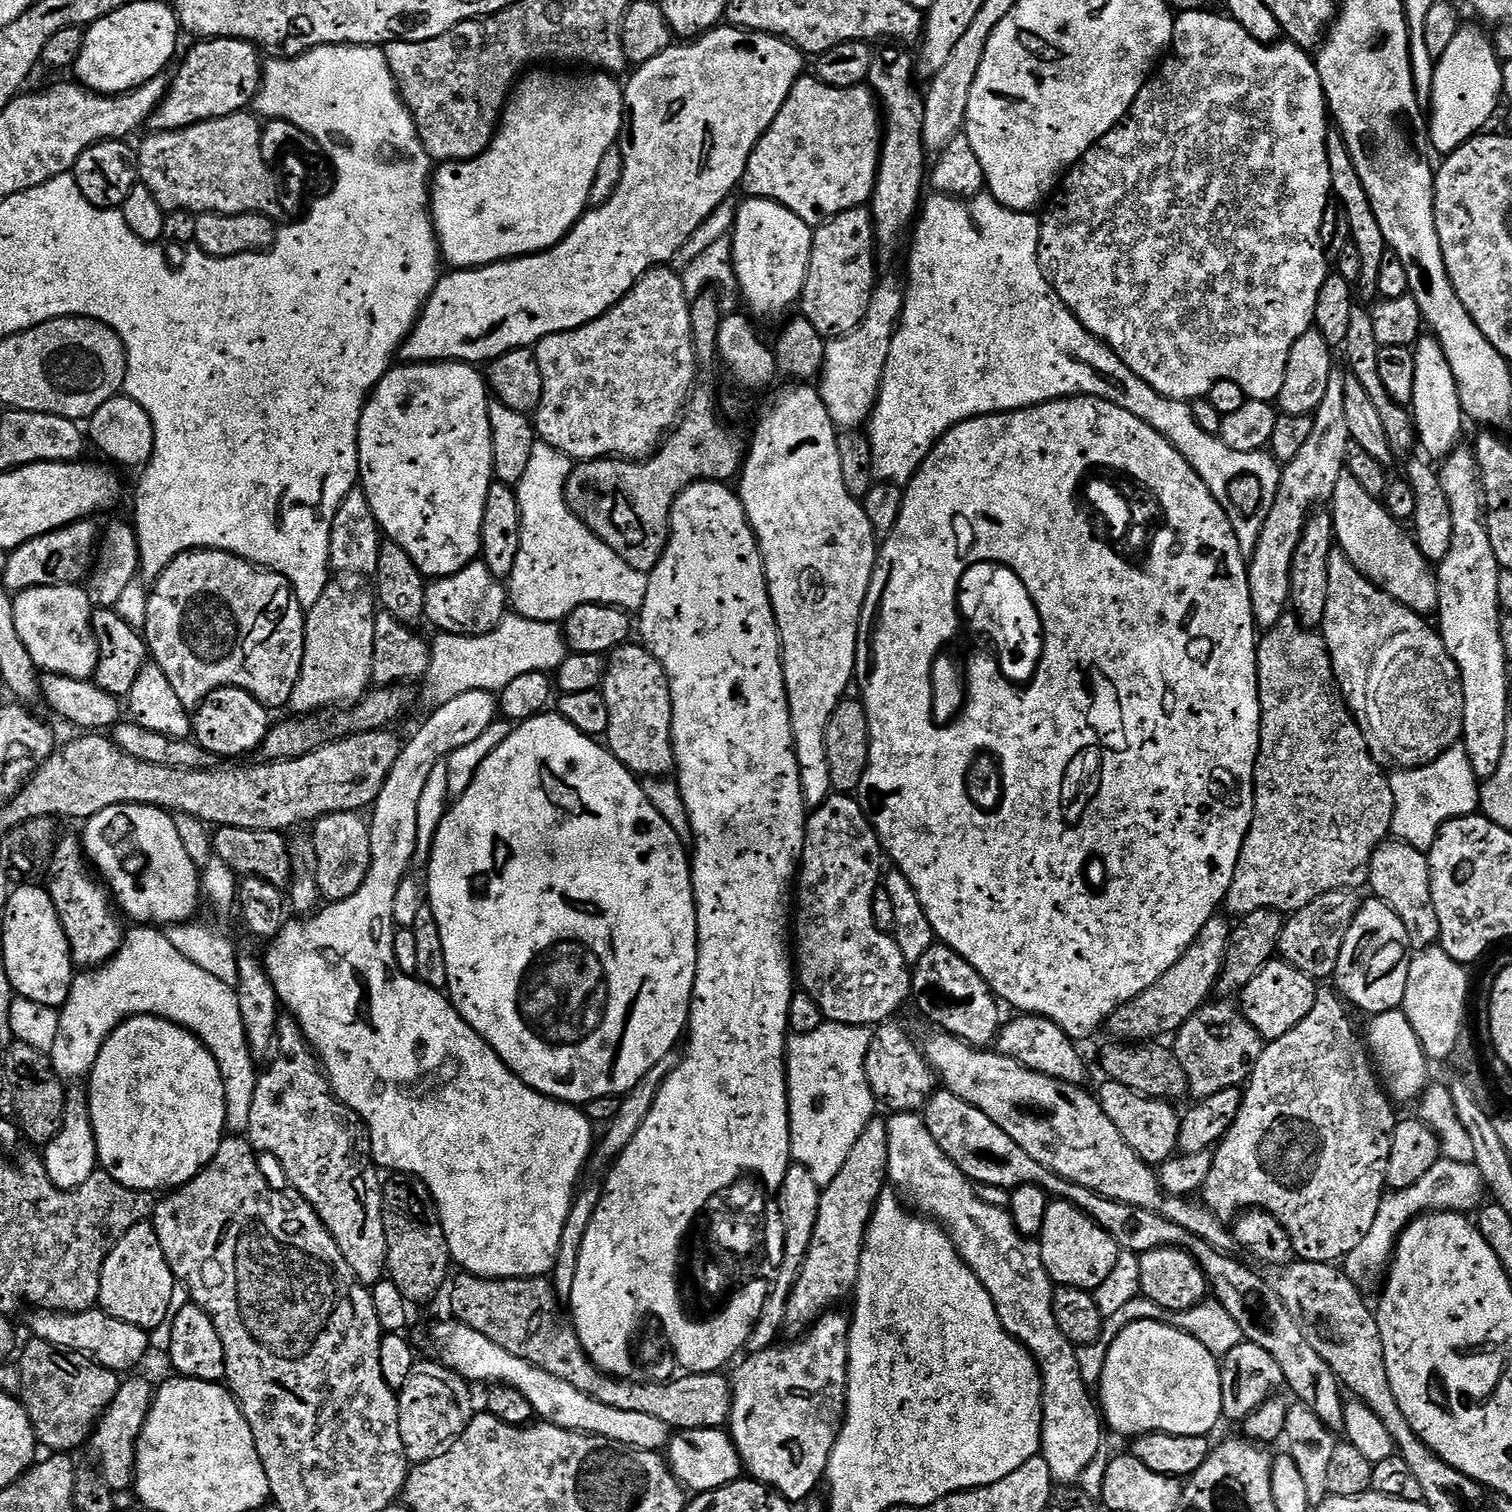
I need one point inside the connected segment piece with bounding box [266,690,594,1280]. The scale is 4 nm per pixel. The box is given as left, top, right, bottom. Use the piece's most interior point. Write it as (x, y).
(501, 1161)

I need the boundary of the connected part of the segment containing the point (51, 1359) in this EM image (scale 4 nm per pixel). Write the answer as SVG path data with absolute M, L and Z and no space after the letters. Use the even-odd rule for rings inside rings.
M29 1339L29 1344L24 1348L24 1358L20 1362L20 1392L28 1417L36 1431L37 1441L44 1444L52 1454L72 1454L75 1448L80 1448L92 1439L94 1429L99 1425L101 1416L112 1405L118 1394L122 1380L115 1372L106 1366L96 1363L95 1360L81 1356L78 1352L65 1352L62 1348L55 1348L45 1340Z

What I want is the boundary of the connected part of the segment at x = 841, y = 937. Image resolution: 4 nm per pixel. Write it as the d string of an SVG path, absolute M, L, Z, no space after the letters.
M833 794L811 809L798 869L800 913L794 916L794 960L798 965L799 987L818 1004L823 1019L833 1024L879 1026L891 1021L912 995L910 966L902 958L895 935L878 930L875 925L872 907L876 889L882 884L880 856L882 860L878 834L855 795Z

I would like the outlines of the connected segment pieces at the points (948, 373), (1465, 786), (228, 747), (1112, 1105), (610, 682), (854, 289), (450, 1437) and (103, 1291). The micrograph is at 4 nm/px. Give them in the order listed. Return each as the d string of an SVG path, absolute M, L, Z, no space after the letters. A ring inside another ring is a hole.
M943 194L933 195L933 200L923 207L921 216L918 220L918 225L915 227L914 233L916 232L916 245L912 248L912 262L909 264L908 276L906 275L906 287L904 289L904 309L900 311L900 323L896 326L896 333L892 339L892 345L888 351L888 361L884 367L884 380L880 383L880 394L876 398L875 409L866 425L866 435L870 446L872 447L872 461L874 462L874 470L876 471L877 481L887 482L890 484L898 484L901 486L907 485L908 481L916 475L916 471L920 469L920 463L932 453L932 448L944 435L951 430L954 426L958 426L962 422L967 420L973 420L976 416L990 416L998 412L1016 412L1020 408L1033 408L1036 404L1044 404L1048 400L1063 400L1066 396L1097 396L1103 400L1109 400L1114 402L1118 406L1122 406L1126 410L1130 410L1130 414L1134 414L1134 418L1142 418L1142 422L1146 422L1150 426L1154 426L1154 430L1158 430L1158 434L1162 434L1173 446L1182 454L1190 466L1194 466L1194 470L1198 474L1198 478L1202 478L1202 482L1206 482L1206 486L1210 490L1210 494L1214 494L1214 498L1218 502L1218 506L1222 506L1222 510L1226 510L1226 518L1230 518L1230 526L1234 526L1234 534L1238 538L1238 546L1245 554L1250 554L1256 549L1256 543L1258 538L1262 534L1262 526L1266 522L1266 518L1270 514L1270 508L1274 506L1274 498L1278 494L1278 486L1280 485L1280 473L1282 471L1281 465L1269 454L1267 451L1261 450L1259 452L1243 452L1242 450L1234 450L1230 446L1226 446L1224 441L1219 436L1211 436L1206 434L1206 430L1202 430L1202 426L1198 426L1198 422L1194 422L1194 414L1192 413L1191 403L1183 400L1171 400L1166 398L1162 394L1158 394L1158 390L1154 390L1151 386L1144 381L1142 378L1138 378L1138 374L1134 374L1134 370L1130 370L1130 366L1126 366L1126 362L1122 362L1122 358L1119 354L1111 348L1109 344L1099 340L1094 334L1090 334L1082 326L1082 322L1078 322L1076 317L1070 309L1064 305L1062 298L1056 293L1055 288L1052 286L1052 281L1046 275L1046 269L1040 264L1040 220L1031 212L1015 212L1010 210L1006 206L1002 206L991 194L981 194L973 196L967 202L960 198L953 198L951 196L945 196Z
M1460 742L1447 747L1437 760L1421 768L1393 771L1390 779L1394 794L1391 835L1423 853L1431 849L1446 821L1471 816L1480 808L1481 785L1472 769L1468 752Z
M219 688L214 690L195 709L192 716L192 733L196 743L202 745L217 758L244 756L263 745L270 727L269 709L241 688Z
M1105 1079L1098 1091L1098 1099L1102 1110L1106 1110L1106 1118L1118 1126L1122 1138L1130 1142L1130 1146L1147 1164L1159 1166L1177 1155L1180 1147L1181 1113L1175 1112L1173 1105L1167 1100L1155 1100L1149 1096L1130 1090L1130 1086L1122 1086L1122 1082Z
M640 642L616 648L606 661L602 691L606 706L610 706L608 751L637 777L667 777L676 767L676 755L672 745L672 695L664 668Z
M867 207L851 208L819 225L812 234L810 266L802 297L803 319L808 320L814 330L818 330L818 334L825 338L845 336L854 331L866 318L872 292L878 283L876 264L878 265L876 227L872 221L872 213Z
M421 1359L413 1366L410 1378L406 1378L406 1386L398 1389L398 1434L402 1434L402 1446L409 1465L425 1464L443 1452L453 1440L460 1439L474 1415L472 1392L468 1388L471 1388L469 1381L443 1363Z
M145 1222L131 1228L106 1258L100 1275L98 1304L106 1314L122 1322L130 1322L130 1326L153 1330L164 1319L169 1319L173 1311L172 1295L176 1288L178 1281L172 1274L172 1267L166 1262L166 1254L162 1254L156 1229L151 1223Z

